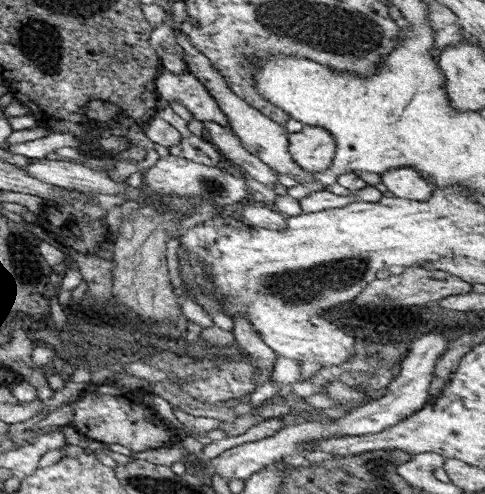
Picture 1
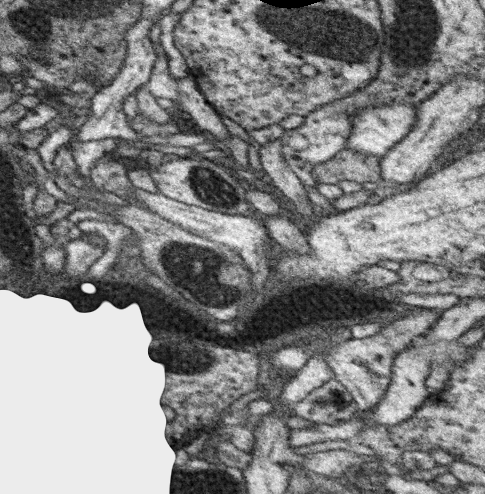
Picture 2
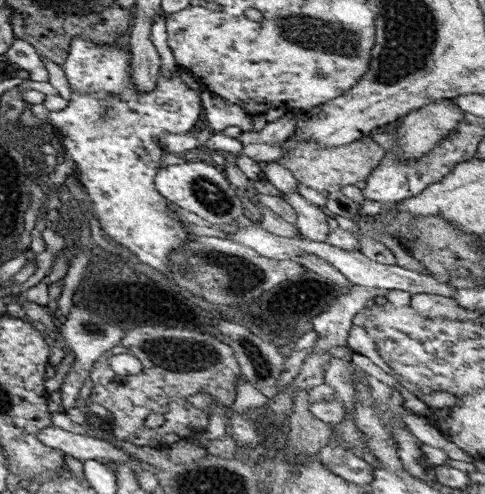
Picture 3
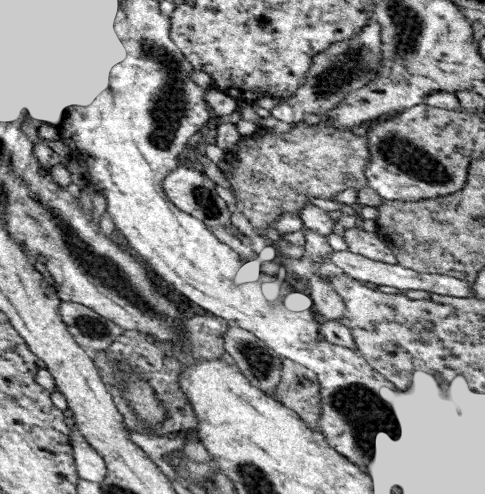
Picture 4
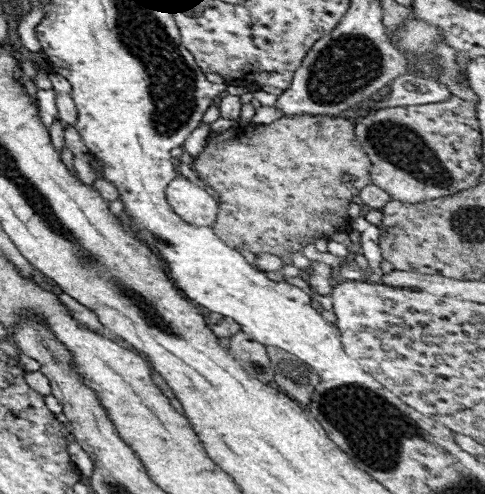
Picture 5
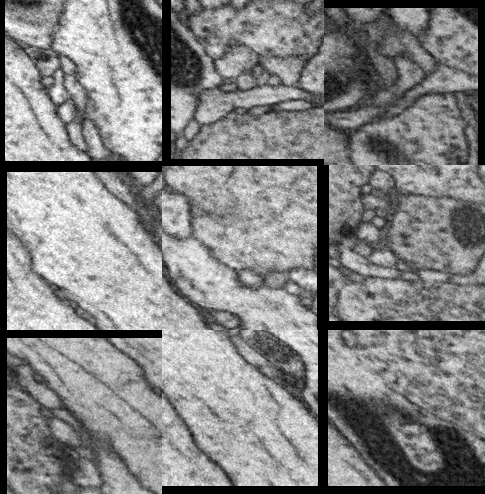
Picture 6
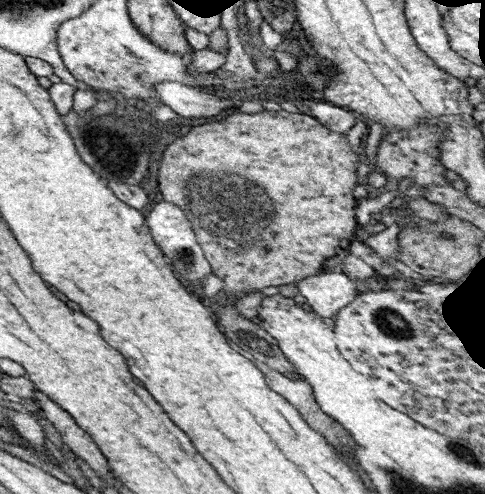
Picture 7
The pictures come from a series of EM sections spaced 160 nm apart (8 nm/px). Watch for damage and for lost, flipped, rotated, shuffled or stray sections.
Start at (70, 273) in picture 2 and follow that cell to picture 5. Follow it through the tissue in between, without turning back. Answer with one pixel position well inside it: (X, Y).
(137, 92)

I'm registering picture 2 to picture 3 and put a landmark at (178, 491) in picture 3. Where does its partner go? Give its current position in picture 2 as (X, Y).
(178, 491)

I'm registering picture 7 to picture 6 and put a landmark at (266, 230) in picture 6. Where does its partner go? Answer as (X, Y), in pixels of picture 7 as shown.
(273, 229)

